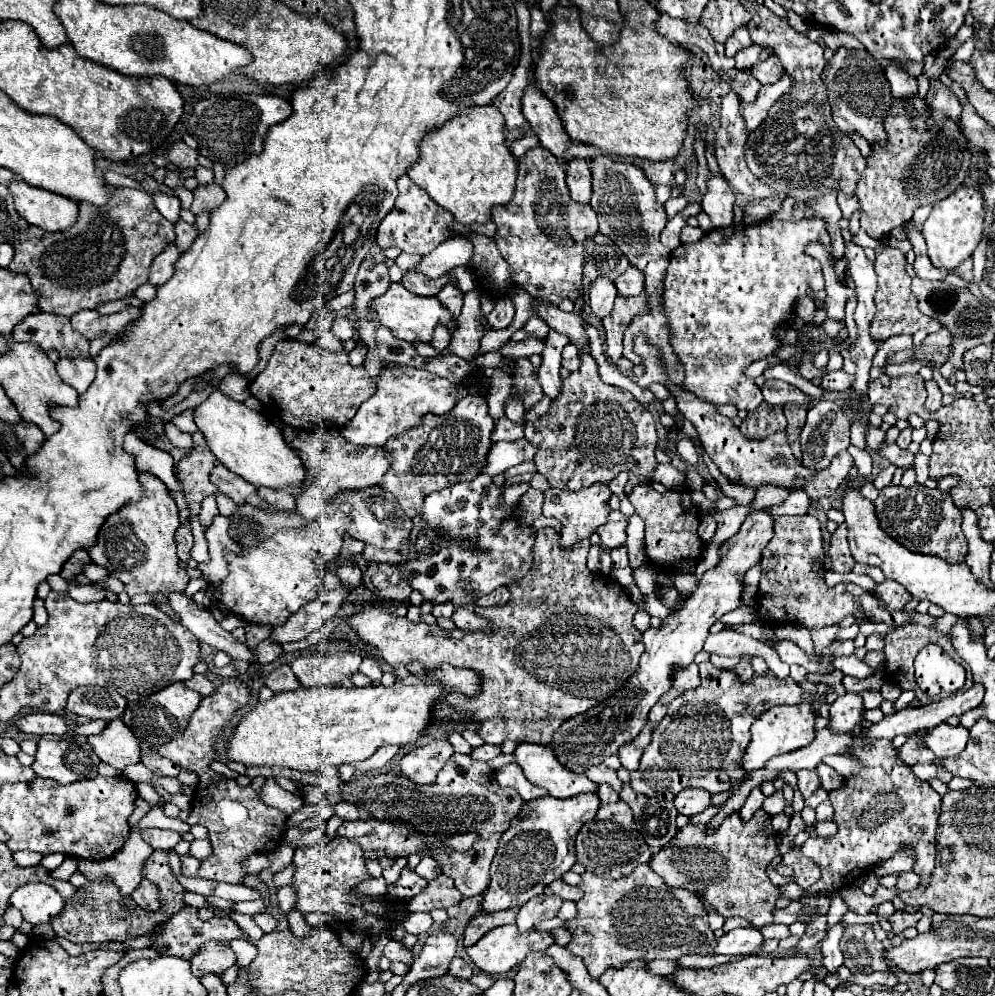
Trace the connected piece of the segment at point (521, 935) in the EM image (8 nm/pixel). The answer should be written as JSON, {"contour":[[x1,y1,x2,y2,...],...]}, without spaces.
{"contour":[[508,924,490,930,490,934,480,938,476,946,466,948,466,952,482,972,504,974,520,964,530,952,546,952,546,948,552,944,554,936,550,932,518,932,514,924]]}

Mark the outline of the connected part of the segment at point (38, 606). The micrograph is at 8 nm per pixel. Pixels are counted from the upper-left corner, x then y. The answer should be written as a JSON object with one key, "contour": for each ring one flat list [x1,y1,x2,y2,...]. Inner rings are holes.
{"contour":[[36,598,36,600,34,600,34,622,36,622,38,626,44,626,46,620,48,620,48,614,46,614,46,608,44,608,44,600]]}

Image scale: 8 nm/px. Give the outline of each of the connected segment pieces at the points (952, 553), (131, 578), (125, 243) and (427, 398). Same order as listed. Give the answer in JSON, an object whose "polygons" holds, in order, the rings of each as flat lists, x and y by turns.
{"polygons":[[[890,484,880,490,874,504,882,530,886,530,896,542,902,542,902,546,906,546,908,550,932,554,950,564,964,562,964,556,968,552,968,540,960,528,962,514,954,506,952,496,948,492,934,490,928,486,904,488]],[[140,474,140,484,144,488,144,496,112,514,98,532,98,542,90,548,90,558,94,564,108,570,110,576,116,576,128,596,134,594,170,594,184,592,190,576,182,570,176,556,174,532,180,526,178,506,168,492,168,488,150,474]],[[114,186,108,188,110,200,104,206,80,202,78,220,66,232,46,232,38,226,28,226,14,238,14,260,8,268,16,274,26,274,30,278,34,292,40,294,38,310,72,316,80,310,92,310,98,304,132,296,134,288,148,282,152,260,166,248,166,244,174,242,174,224,156,210,148,192]],[[398,366,382,370,378,376,378,390,358,408,356,416,342,428,342,436,348,442,358,446,384,446,388,438,396,436,394,432,408,432,420,424,422,414,448,414,458,400,466,394,480,394,472,382,452,384,446,378,440,378,428,370]]]}

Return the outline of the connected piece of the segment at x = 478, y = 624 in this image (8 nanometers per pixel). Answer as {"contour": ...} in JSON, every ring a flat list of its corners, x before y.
{"contour":[[472,606,456,610,456,612,452,614,452,620,454,620,454,624,456,624,456,626,466,628,466,630,478,630,478,628,486,628,486,626,488,626,488,622,486,622,486,620,482,620,480,616,476,616,476,614,474,614]]}

